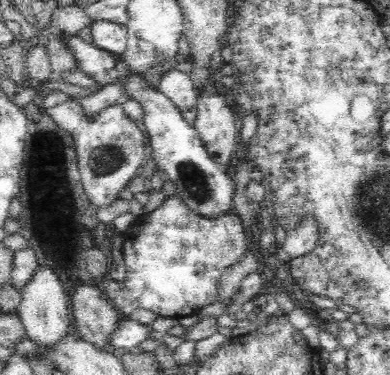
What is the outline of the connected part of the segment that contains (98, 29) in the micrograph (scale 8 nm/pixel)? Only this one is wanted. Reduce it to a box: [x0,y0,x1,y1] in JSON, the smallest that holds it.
[89,21,127,56]

